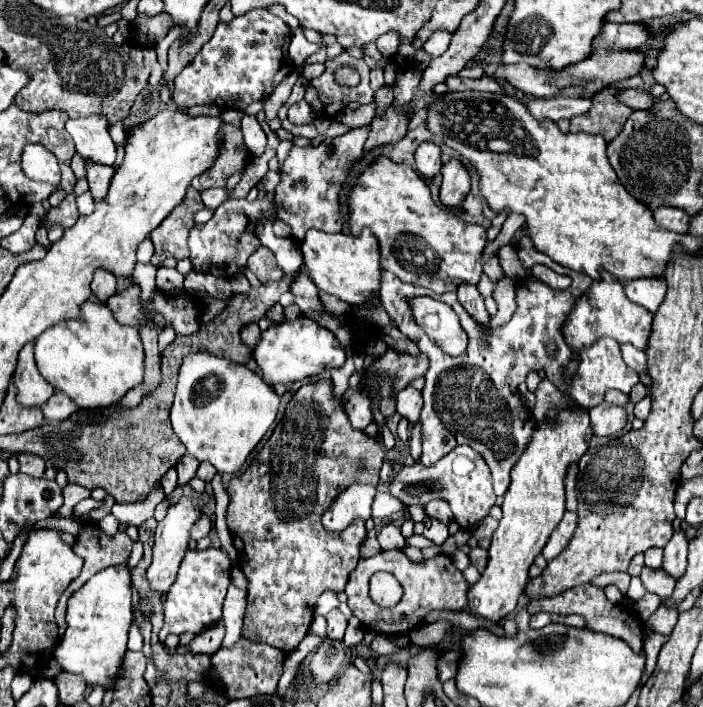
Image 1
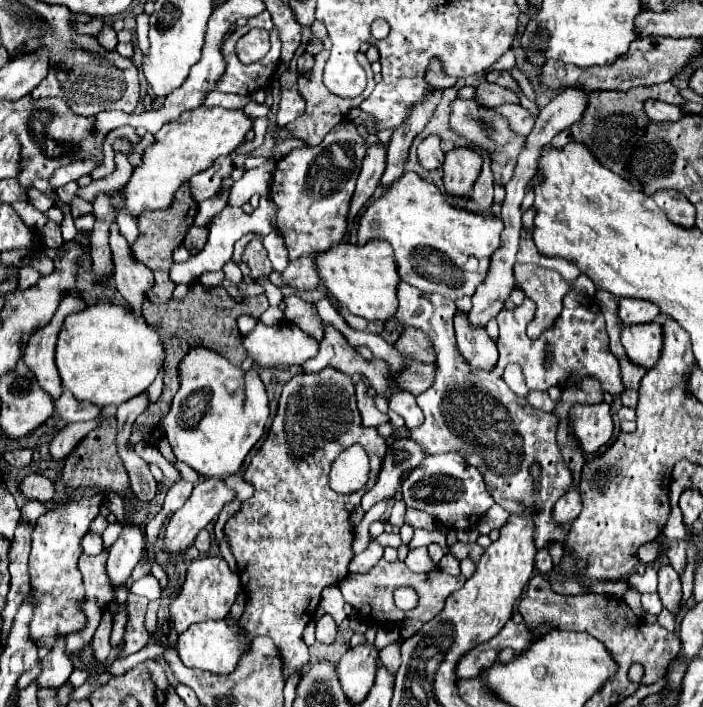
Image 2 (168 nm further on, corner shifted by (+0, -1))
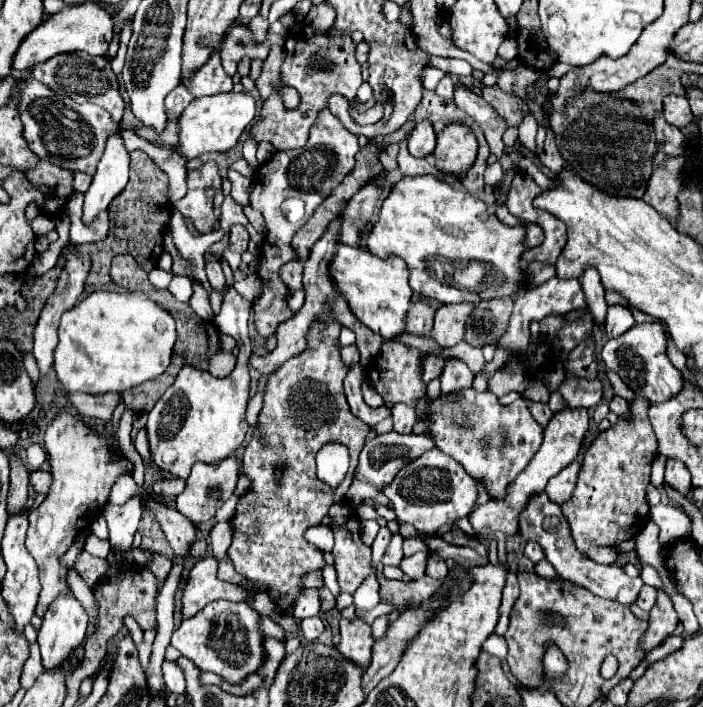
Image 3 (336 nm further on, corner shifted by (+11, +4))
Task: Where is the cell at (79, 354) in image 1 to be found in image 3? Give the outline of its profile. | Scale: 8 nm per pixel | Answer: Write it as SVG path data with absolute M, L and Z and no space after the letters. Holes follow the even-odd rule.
M95 290L63 314L53 366L57 378L71 394L125 392L167 370L175 340L175 320L149 296L141 292Z

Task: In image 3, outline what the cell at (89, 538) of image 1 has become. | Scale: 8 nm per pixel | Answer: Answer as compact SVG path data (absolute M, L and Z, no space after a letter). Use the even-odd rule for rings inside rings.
M81 552L81 554L77 556L75 568L77 568L77 572L81 574L81 578L87 582L87 586L93 588L97 582L103 580L109 564L107 564L107 560L103 560L103 558L95 558L95 556L87 554L87 552Z

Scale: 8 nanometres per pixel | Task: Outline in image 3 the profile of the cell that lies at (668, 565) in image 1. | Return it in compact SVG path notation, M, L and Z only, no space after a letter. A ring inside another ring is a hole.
M659 592L655 606L649 612L649 628L641 636L641 652L647 654L653 648L657 648L659 644L663 644L673 634L677 624L679 624L677 612L675 612L669 596L665 592Z

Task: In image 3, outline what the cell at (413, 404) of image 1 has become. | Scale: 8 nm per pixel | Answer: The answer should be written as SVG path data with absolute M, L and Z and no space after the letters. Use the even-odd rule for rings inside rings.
M395 404L393 406L393 430L399 434L409 434L413 432L415 426L415 410L405 406L405 404Z

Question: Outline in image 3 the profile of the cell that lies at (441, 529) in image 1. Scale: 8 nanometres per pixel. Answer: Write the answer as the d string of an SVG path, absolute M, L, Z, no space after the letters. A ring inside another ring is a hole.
M417 552L413 556L407 556L399 562L399 568L403 570L405 576L411 580L419 580L425 576L425 564L427 564L427 552Z

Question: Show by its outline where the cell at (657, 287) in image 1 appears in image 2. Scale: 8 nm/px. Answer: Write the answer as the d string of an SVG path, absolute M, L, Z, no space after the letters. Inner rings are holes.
M618 299L618 317L622 323L648 323L658 317L660 309L654 303L648 303L646 299Z

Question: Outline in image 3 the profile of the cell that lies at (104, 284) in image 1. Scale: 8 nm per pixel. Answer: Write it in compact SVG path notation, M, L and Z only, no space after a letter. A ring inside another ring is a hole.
M117 134L107 138L105 152L97 164L97 174L89 190L85 192L83 220L91 222L99 212L107 210L111 200L125 188L129 180L129 152L125 150L123 138Z

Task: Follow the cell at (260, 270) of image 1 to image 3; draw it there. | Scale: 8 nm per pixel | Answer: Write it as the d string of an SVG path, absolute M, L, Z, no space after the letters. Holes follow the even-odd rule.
M235 224L231 226L231 238L229 238L229 250L243 254L247 250L247 242L249 242L249 232L245 226Z

